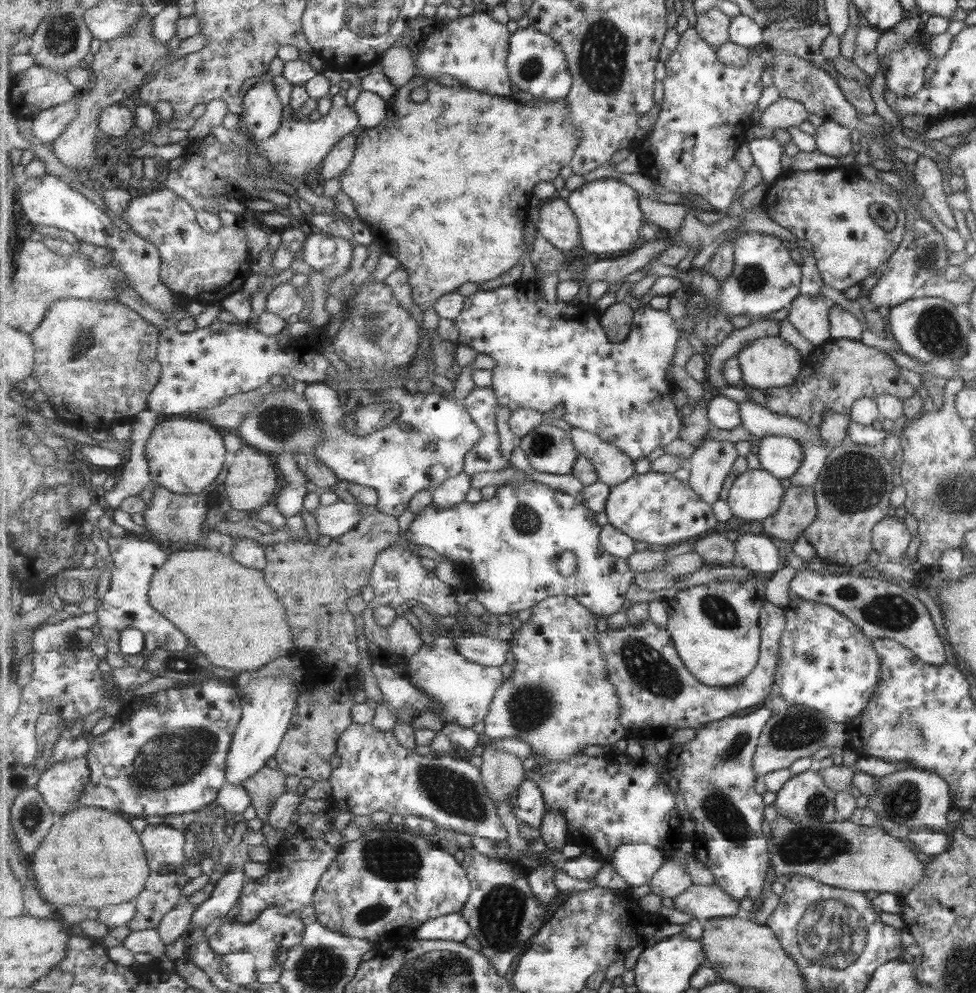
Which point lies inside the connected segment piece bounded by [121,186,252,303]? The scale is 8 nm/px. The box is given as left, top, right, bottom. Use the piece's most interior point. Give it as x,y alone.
196,264

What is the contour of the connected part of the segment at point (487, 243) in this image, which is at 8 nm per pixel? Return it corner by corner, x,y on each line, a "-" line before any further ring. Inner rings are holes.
415,76
405,86
399,89
394,101
387,102
386,117
381,124
375,128
365,129
357,137
357,152
347,171
339,178
341,190
346,193
354,204
360,220
371,230
374,241
391,256
401,261
402,268
407,270
410,277
413,300
422,310
423,314
430,308
434,308
439,299
445,294
455,292
469,282
483,284
489,280
499,278
517,262
524,258
525,254
525,224
528,220
527,213
530,209
529,200
533,198
533,190
543,182
553,182
559,178
561,170
570,166
575,159
577,147
581,144
581,130
572,125
571,107
567,99
537,99
529,104
519,104
513,97
501,98
483,94
477,90
467,88
467,84
460,84
455,87
441,86
437,80
427,76
-
417,86
429,88
429,100
425,102
413,102
411,92

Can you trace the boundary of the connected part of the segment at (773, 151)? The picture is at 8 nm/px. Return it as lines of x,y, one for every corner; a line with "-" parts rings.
757,138
747,144
764,181
774,184
785,173
781,164
784,148
773,138

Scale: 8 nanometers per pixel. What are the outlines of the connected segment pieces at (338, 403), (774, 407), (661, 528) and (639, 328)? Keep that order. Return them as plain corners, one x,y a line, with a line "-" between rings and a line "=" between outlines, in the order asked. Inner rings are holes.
325,382
309,383
304,390
307,402
319,421
324,437
316,446
316,455
338,478
376,490
379,502
377,512
399,518
414,496
433,486
463,473
468,452
471,452
484,435
483,429
471,418
464,401
454,396
446,398
437,393
409,391
405,387
391,390
390,399
399,403
402,414
390,426
367,436
357,436
345,429
345,418
356,411
343,403
337,389
-
407,425
407,426
405,426
-
418,429
429,436
437,448
419,448
411,440
411,432
=
838,338
825,341
816,349
821,354
817,354
817,360
813,364
813,378
809,370
803,369
794,384
789,386
768,389
746,386
745,392
749,394
749,400
759,403
769,411
780,413
781,416
799,418
810,427
817,427
821,423
823,410
847,414
852,402
858,398
874,399
876,396
888,394
905,400
915,394
911,385
899,378
899,368
893,359
876,347
863,345
860,340
-
803,380
807,380
805,388
811,390
811,394
803,394
=
651,470
636,474
627,482
612,487
606,513
610,523
633,540
656,545
685,543
689,538
707,534
719,524
713,506
691,488
689,481
681,481
672,474
=
528,281
520,282
517,286
505,286
493,290
480,290
475,294
467,296
463,312
461,316
456,318
456,325
459,327
460,344
472,346
475,350
478,350
479,353
487,354
497,362
496,367
493,369
494,377
491,387
493,388
493,392
495,392
497,401
500,402
500,406
505,405
509,408
509,412
531,409
543,414
555,410
557,406
563,404
565,409
564,418
567,423
573,427
593,431
605,440
605,442
618,446
621,452
624,452
633,460
645,458
649,456
649,454
653,454
657,448
671,444
673,440
680,438
681,432
684,430
683,423
685,423
685,421
679,416
680,408
674,401
676,385
667,378
667,370
670,370
671,360
673,360
673,356
675,356
675,352
677,352
677,348
675,348
677,338
683,335
681,333
680,321
674,320
673,316
671,316
667,310
662,311
651,308
648,304
639,306
636,310
636,316
634,317
632,331
627,337
627,340
615,342
609,338
606,329
603,328
601,317
598,317
597,310
593,307
591,302
582,305
576,301
549,304
543,297
543,293
539,291
538,284
535,281

